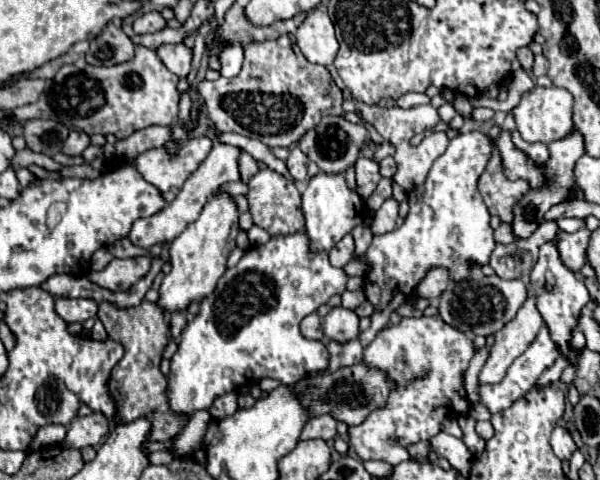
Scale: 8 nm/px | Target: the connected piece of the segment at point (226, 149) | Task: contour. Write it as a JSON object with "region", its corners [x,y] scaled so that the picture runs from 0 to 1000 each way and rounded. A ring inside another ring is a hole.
{"region":[[[375,298],[355,302],[352,319],[342,327],[342,335],[332,344],[332,352],[298,394],[295,415],[288,423],[282,423],[272,440],[258,444],[245,456],[228,456],[222,465],[218,485],[215,485],[215,502],[228,515],[238,515],[238,519],[252,519],[258,506],[275,506],[275,502],[285,506],[305,481],[305,473],[312,473],[315,465],[322,465],[332,452],[332,440],[345,423],[345,415],[352,415],[352,406],[358,406],[358,398],[365,398],[368,385],[385,381],[385,377],[402,377],[402,365],[398,365],[398,352],[395,352],[398,319],[402,315],[388,302],[375,302]]]}

